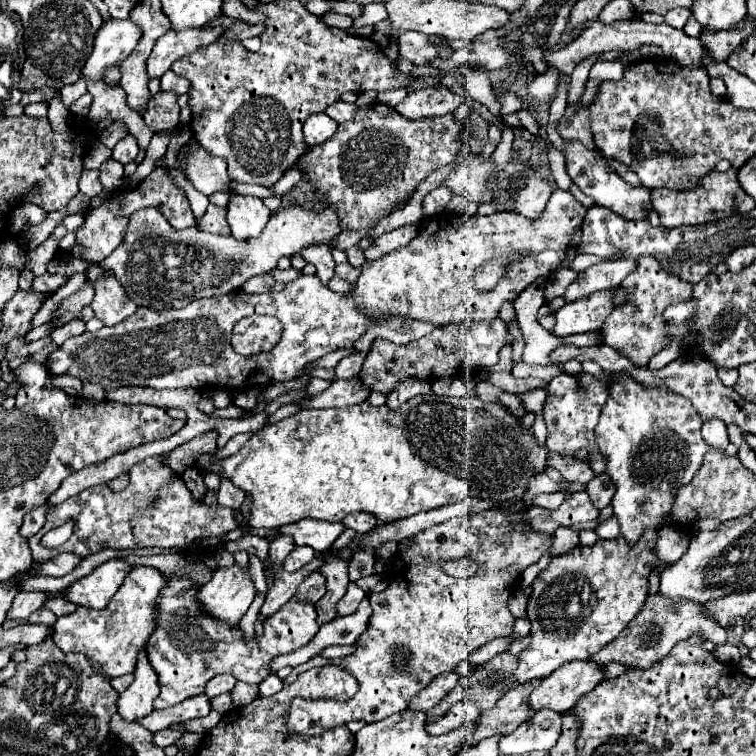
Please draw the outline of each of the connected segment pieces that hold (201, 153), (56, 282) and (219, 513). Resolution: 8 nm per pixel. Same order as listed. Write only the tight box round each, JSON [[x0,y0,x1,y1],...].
[[179,147,237,197],[33,273,67,293],[29,455,239,561]]

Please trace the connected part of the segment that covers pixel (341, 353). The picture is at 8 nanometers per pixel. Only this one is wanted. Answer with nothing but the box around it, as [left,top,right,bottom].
[302,348,356,375]

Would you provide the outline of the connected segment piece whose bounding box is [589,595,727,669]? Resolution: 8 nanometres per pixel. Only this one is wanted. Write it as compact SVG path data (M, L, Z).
M661 595L647 597L641 613L609 645L605 645L605 649L601 649L599 653L595 653L589 659L597 661L599 665L607 665L611 661L617 661L625 667L647 669L647 667L655 665L657 661L661 661L679 641L691 637L697 631L701 631L705 635L705 639L709 639L713 643L727 643L725 629L717 621L713 621L711 617L705 617L701 613L701 609L703 609L703 605L693 603L693 601L679 601L679 605L675 609L671 605L671 601L661 597Z

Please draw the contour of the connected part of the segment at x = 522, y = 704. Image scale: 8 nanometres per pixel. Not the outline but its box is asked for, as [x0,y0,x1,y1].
[465,681,539,747]

